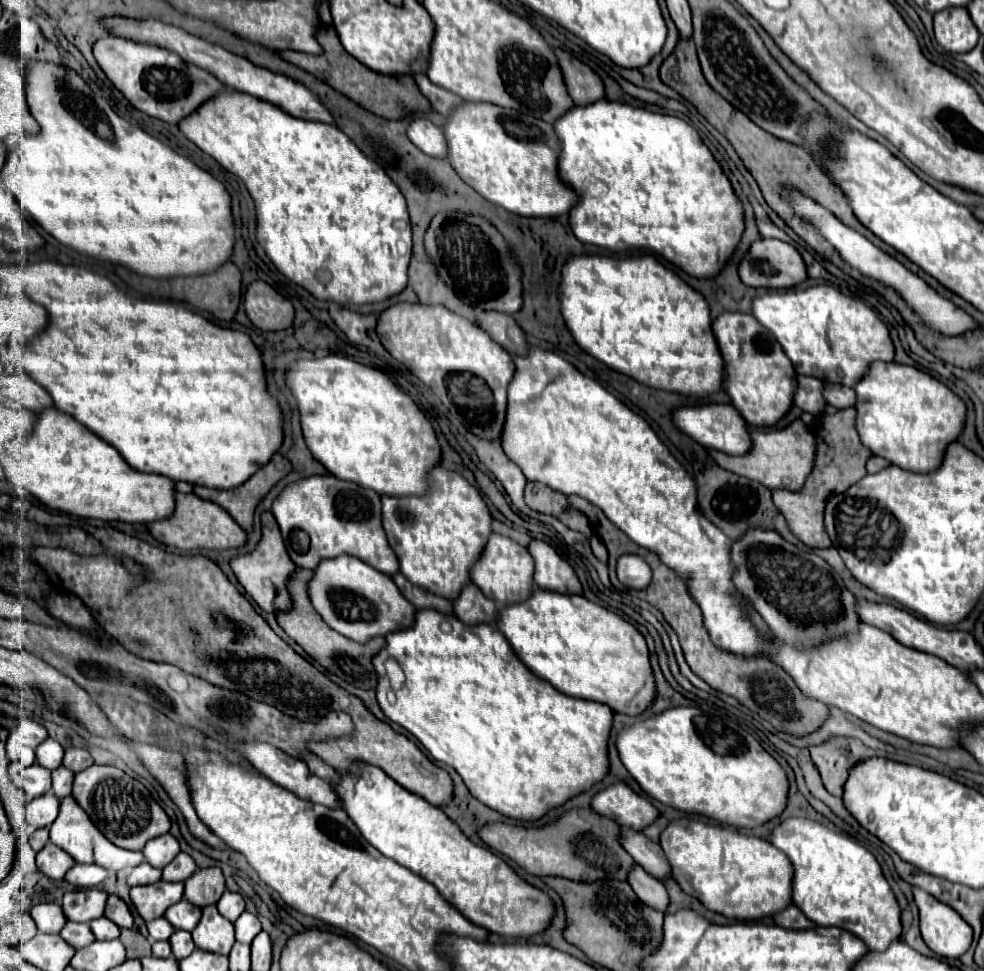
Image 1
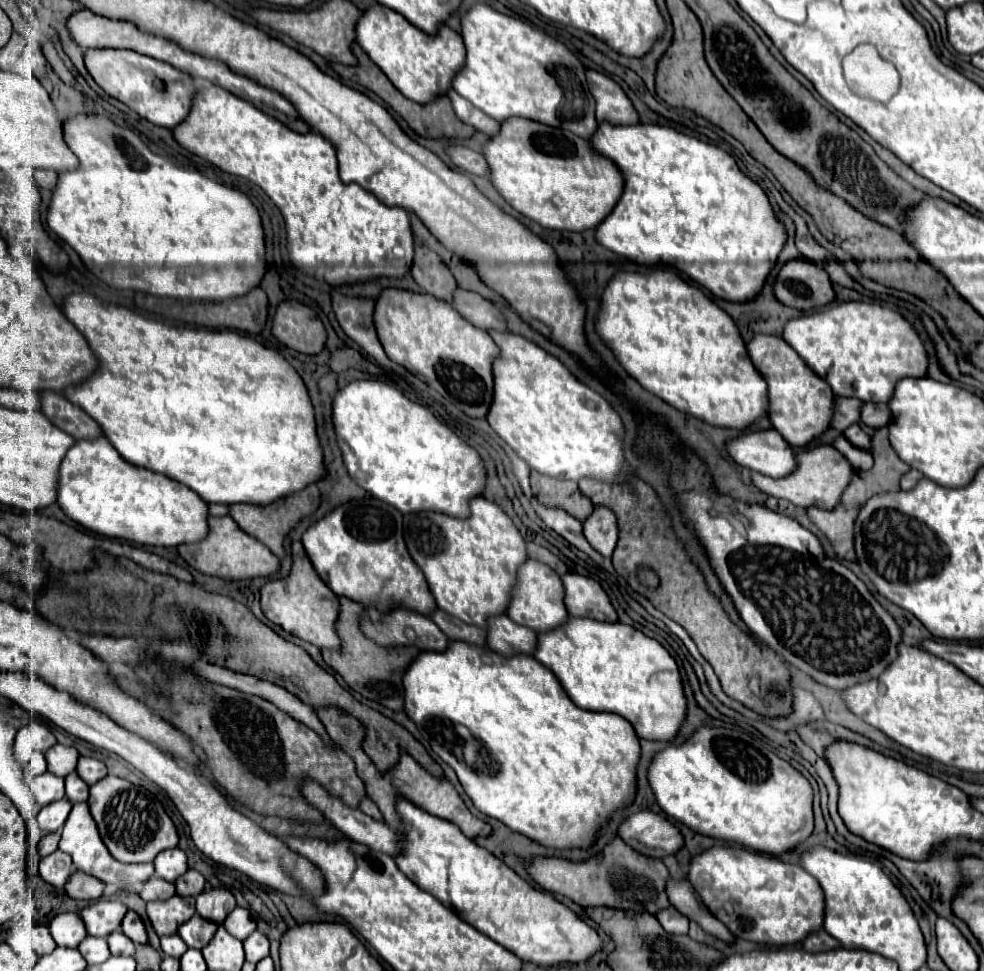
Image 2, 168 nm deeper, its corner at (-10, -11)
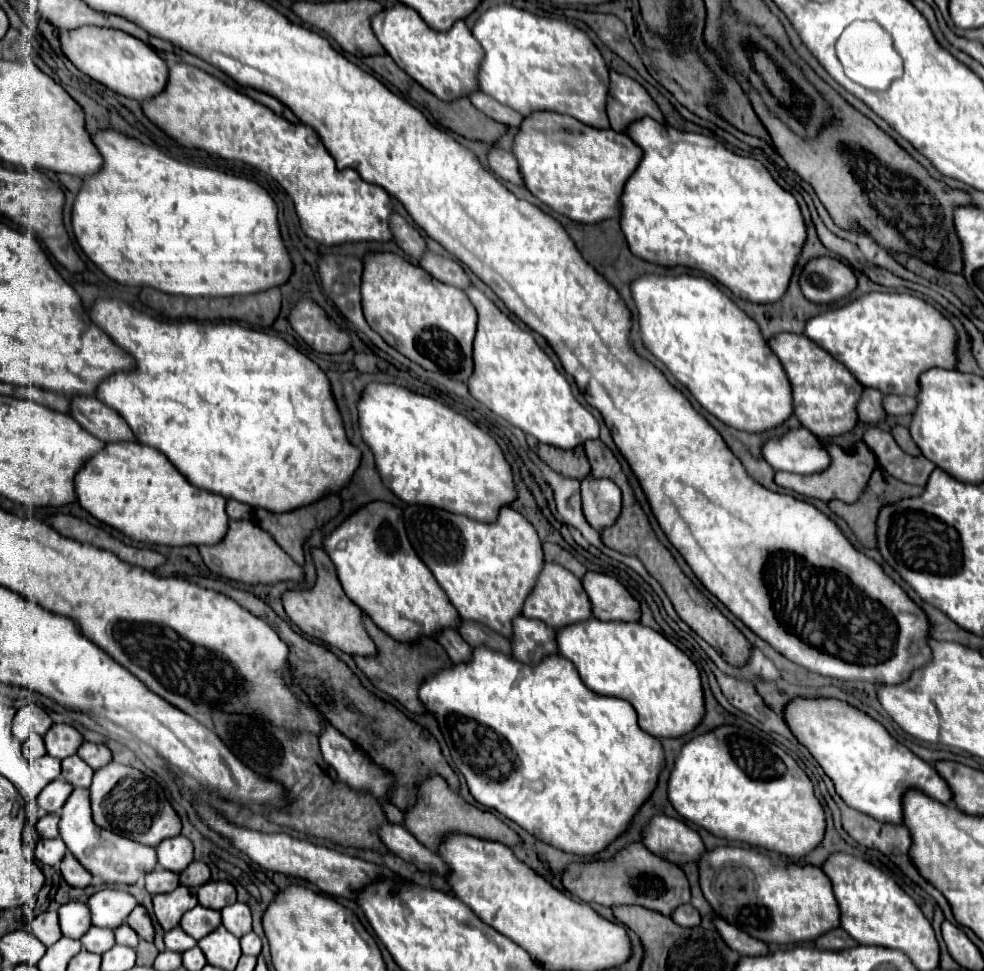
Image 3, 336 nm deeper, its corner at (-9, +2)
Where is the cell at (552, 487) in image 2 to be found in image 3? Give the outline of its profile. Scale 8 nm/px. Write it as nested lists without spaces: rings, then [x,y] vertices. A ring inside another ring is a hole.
[[[537,444],[537,454],[559,474],[583,480],[589,474],[589,462],[583,446],[573,448],[571,452],[563,452],[559,448],[551,448],[549,444]]]

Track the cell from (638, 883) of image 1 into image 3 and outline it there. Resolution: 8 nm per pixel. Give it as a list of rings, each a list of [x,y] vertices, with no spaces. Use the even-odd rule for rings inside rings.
[[[685,904],[685,906],[679,906],[673,916],[671,916],[679,926],[699,926],[701,922],[701,914],[691,906],[691,904]]]

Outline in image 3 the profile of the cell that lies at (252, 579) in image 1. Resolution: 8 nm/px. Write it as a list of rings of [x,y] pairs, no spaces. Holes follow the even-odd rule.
[[[311,550],[311,552],[313,552],[313,562],[317,566],[317,584],[307,592],[291,590],[291,592],[283,594],[283,608],[285,608],[287,616],[307,636],[321,638],[323,642],[327,642],[351,656],[375,656],[377,648],[363,628],[361,608],[355,606],[343,592],[341,584],[337,582],[337,572],[335,572],[331,558],[323,550]]]

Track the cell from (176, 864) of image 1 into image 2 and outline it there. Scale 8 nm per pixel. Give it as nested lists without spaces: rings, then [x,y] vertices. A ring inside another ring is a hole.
[[[188,869],[188,873],[176,879],[176,893],[182,897],[196,897],[204,889],[204,885],[206,885],[206,879],[198,871]]]

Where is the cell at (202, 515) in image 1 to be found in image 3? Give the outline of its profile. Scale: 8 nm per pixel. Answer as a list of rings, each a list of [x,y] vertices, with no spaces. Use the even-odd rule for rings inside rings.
[[[231,520],[229,532],[223,538],[223,542],[215,546],[199,546],[201,558],[207,564],[207,568],[219,576],[225,576],[229,580],[237,580],[243,584],[277,584],[277,582],[303,582],[305,572],[299,564],[295,564],[281,548],[275,544],[273,536],[269,532],[263,532],[255,522],[247,520]]]

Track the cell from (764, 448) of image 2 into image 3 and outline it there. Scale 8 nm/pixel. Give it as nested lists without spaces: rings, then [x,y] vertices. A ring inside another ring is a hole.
[[[807,428],[789,430],[783,438],[771,438],[763,446],[765,460],[781,472],[815,474],[831,464],[827,448]]]

